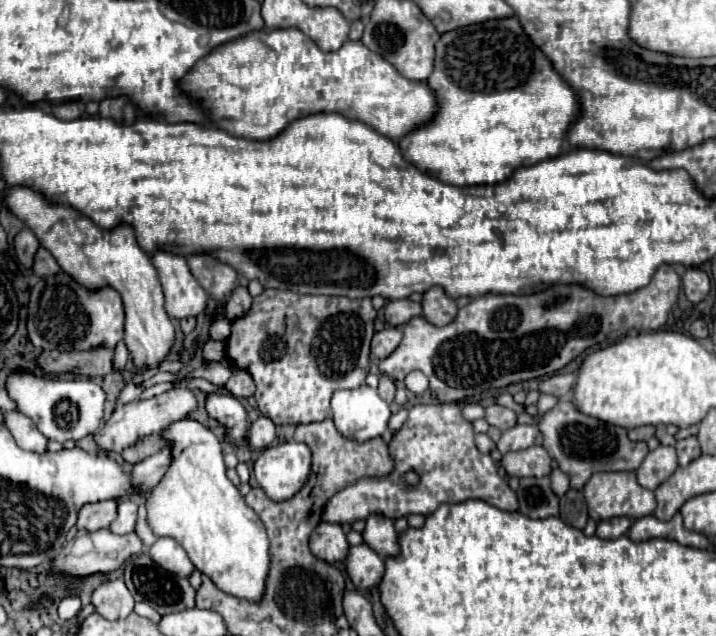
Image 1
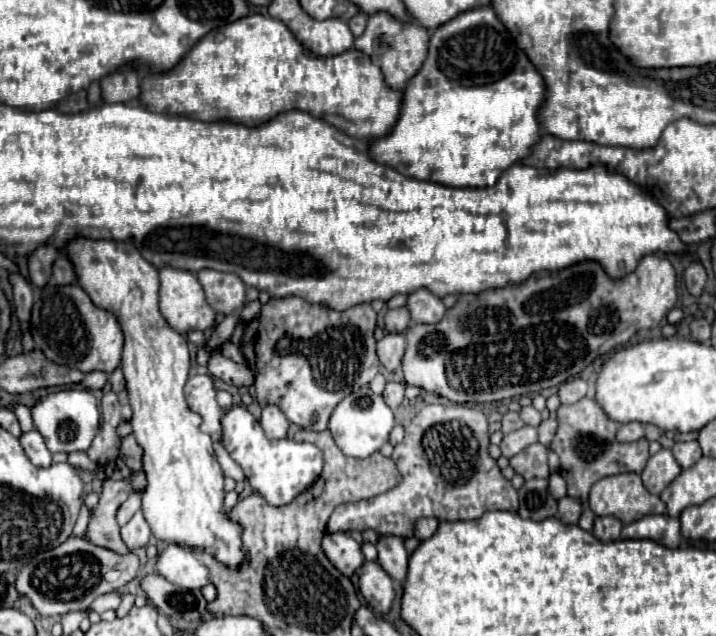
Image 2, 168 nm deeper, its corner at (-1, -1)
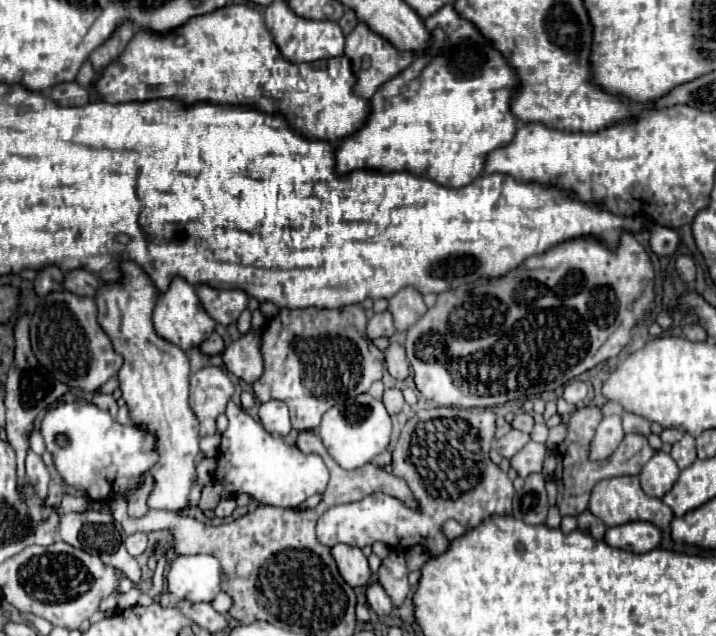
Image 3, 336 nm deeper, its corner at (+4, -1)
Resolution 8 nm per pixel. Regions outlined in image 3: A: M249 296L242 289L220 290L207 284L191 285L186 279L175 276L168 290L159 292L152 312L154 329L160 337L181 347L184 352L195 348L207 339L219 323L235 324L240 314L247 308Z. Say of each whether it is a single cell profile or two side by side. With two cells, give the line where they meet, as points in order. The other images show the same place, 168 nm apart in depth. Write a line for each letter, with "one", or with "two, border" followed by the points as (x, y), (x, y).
A: two, border (195, 285), (194, 292), (199, 302), (217, 323)

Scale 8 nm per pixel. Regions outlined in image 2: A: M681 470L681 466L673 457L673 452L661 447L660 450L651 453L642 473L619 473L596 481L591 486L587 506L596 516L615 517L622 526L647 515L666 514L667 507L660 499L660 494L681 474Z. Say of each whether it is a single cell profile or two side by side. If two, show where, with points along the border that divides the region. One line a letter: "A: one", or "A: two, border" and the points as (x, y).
A: two, border (640, 474), (642, 484), (652, 494), (659, 496)

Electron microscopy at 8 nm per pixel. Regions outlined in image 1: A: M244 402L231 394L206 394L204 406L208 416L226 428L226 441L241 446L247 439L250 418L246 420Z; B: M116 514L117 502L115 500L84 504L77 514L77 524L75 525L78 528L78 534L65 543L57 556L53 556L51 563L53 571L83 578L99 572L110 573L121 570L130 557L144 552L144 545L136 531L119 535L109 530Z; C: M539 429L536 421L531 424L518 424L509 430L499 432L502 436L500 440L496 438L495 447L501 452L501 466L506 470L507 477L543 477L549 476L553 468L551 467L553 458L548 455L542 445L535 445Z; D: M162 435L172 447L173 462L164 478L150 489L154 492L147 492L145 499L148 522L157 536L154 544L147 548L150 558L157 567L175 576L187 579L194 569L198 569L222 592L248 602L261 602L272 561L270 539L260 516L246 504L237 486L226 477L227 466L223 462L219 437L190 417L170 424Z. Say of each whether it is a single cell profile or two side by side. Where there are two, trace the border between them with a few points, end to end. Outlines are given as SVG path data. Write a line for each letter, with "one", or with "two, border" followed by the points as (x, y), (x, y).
A: one
B: two, border (108, 528), (93, 530), (78, 530)
C: two, border (534, 445), (523, 449), (507, 451), (503, 455)
D: two, border (157, 537), (161, 535), (172, 537), (183, 548), (195, 568)

